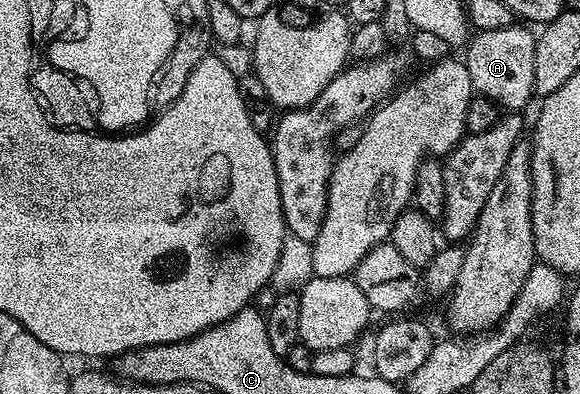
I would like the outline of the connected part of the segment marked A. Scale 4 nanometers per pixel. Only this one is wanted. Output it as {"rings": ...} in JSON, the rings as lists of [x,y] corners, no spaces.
{"rings":[[[515,24],[475,33],[464,50],[468,76],[472,76],[475,91],[481,97],[491,98],[495,106],[506,112],[525,111],[524,108],[529,104],[530,98],[535,97],[532,60],[536,34],[535,31],[525,30],[530,28],[521,25]]]}

